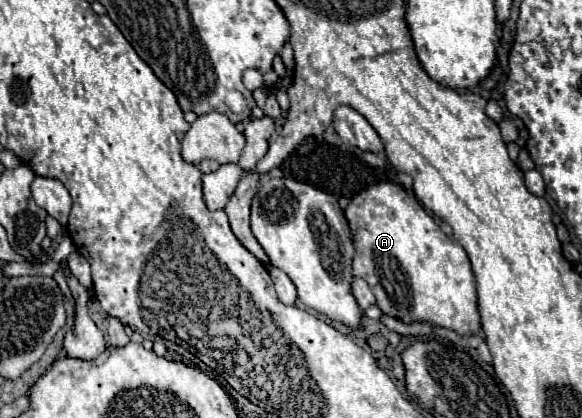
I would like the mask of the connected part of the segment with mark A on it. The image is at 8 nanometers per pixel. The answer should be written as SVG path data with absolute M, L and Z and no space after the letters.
M378 182L366 192L352 198L346 208L346 216L356 232L354 248L356 258L352 264L354 276L368 282L368 286L376 294L378 308L392 318L402 322L430 322L448 330L458 332L460 336L472 336L480 330L480 314L478 314L478 296L476 282L470 268L470 260L460 244L448 238L434 218L420 206L416 196L408 196L400 184Z

